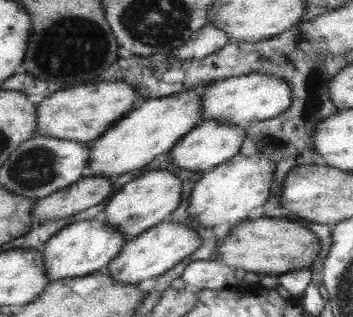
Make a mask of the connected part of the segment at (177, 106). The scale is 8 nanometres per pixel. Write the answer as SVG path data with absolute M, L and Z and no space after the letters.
M188 88L174 96L147 99L139 103L126 117L106 130L99 140L89 144L89 168L86 175L115 178L139 170L158 154L168 153L200 120L201 94L201 88Z

